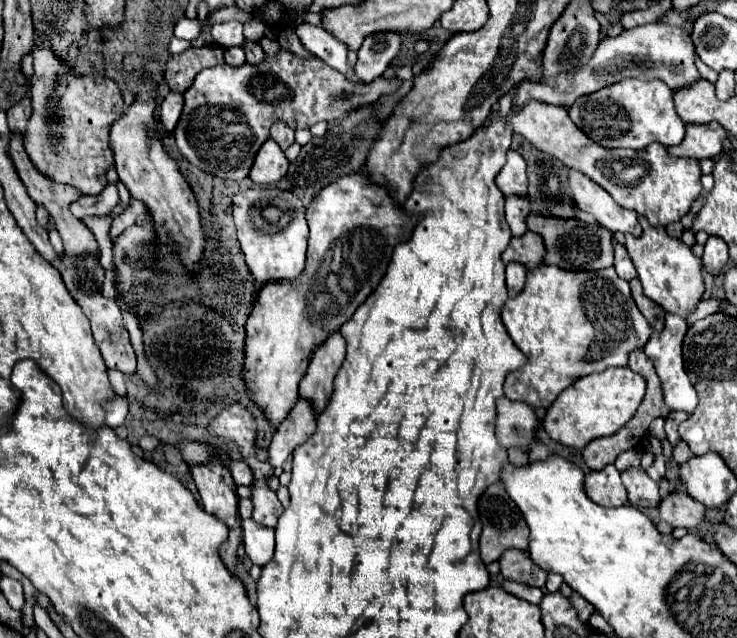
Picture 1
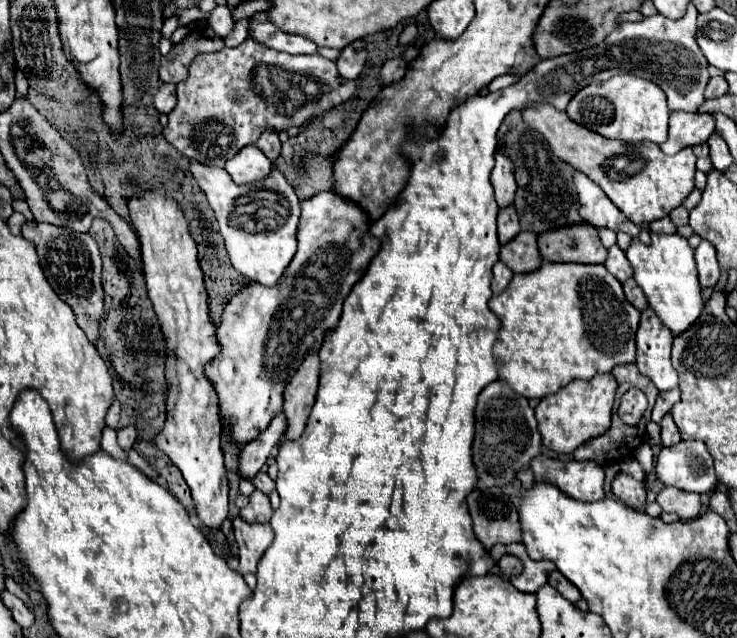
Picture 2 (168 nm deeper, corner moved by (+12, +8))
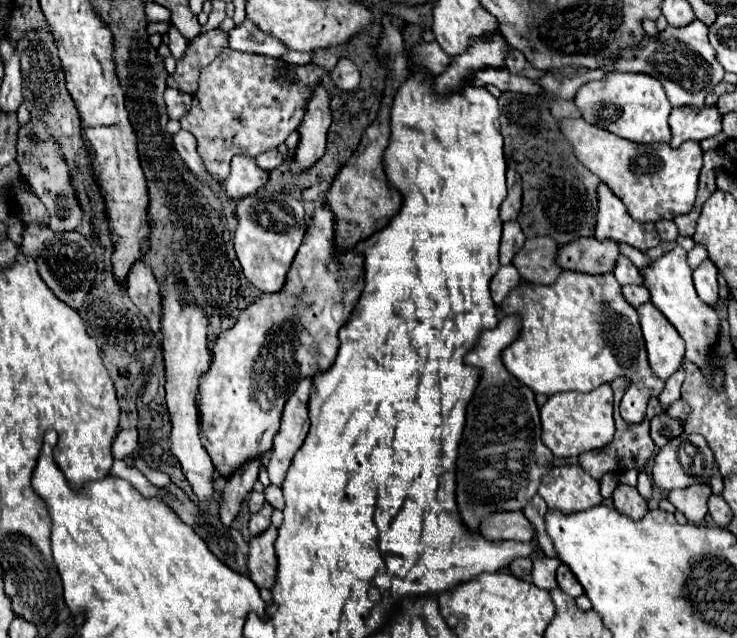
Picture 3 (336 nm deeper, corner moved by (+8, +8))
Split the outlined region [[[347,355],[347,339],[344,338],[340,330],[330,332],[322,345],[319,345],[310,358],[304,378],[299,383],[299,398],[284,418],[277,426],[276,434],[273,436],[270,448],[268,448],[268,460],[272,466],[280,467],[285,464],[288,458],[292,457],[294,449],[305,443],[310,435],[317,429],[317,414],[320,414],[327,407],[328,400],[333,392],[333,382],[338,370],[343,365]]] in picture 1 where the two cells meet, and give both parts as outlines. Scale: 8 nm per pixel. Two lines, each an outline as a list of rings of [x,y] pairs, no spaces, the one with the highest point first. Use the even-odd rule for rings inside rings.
[[[340,330],[330,332],[310,358],[304,378],[299,383],[299,398],[309,399],[320,414],[327,407],[333,382],[347,355],[347,339]]]
[[[298,398],[294,408],[277,426],[270,448],[268,460],[272,466],[280,467],[292,457],[294,449],[305,443],[317,429],[317,411],[309,399]]]

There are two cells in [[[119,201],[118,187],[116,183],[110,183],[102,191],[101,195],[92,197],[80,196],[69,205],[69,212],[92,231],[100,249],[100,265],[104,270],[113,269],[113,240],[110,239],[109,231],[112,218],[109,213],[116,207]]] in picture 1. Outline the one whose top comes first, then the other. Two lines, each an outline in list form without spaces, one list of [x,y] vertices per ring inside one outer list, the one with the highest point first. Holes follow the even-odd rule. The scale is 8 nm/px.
[[[110,183],[102,191],[101,195],[92,197],[80,196],[69,205],[69,212],[78,219],[89,216],[109,215],[119,201],[118,187],[116,183]]]
[[[109,215],[89,216],[82,219],[82,223],[84,223],[84,225],[92,231],[92,234],[96,236],[101,254],[98,260],[104,270],[113,269],[113,240],[111,240],[109,236],[112,220],[113,219]]]

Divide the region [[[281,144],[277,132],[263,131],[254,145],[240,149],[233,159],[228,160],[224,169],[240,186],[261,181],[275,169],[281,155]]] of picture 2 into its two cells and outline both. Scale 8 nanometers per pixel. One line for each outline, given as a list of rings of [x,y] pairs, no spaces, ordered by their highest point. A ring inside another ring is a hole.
[[[271,130],[263,131],[255,143],[256,147],[260,148],[260,151],[274,164],[278,163],[280,159],[281,144],[282,142],[278,138],[278,133]]]
[[[254,144],[240,149],[233,159],[228,160],[224,169],[237,185],[247,186],[268,177],[275,164]]]

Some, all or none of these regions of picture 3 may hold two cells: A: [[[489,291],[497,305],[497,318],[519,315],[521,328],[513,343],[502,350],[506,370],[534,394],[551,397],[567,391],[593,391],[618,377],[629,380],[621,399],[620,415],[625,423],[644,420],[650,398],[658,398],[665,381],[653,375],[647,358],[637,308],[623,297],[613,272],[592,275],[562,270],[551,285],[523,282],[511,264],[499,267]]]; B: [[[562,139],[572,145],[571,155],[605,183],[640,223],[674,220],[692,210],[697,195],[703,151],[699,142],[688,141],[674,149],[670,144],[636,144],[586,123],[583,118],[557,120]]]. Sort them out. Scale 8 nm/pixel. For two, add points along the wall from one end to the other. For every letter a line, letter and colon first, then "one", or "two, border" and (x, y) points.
A: two, border (522, 282), (514, 287), (499, 305)
B: one

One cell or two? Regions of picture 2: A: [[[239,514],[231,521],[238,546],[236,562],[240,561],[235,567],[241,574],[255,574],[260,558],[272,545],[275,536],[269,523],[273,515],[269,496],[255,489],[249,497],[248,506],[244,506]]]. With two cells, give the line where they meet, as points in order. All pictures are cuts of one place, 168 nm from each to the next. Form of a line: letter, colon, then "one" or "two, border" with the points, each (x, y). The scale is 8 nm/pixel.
A: two, border (238, 517), (248, 522), (268, 522)

